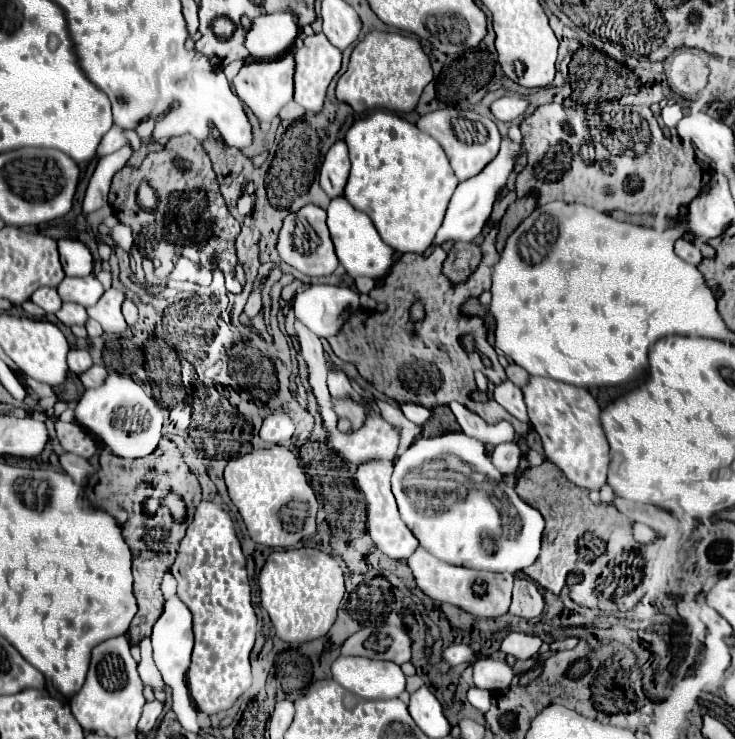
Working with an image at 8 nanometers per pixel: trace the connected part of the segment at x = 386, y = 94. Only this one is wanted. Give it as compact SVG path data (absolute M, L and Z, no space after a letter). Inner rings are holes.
M372 30L352 50L348 70L338 80L336 98L350 104L354 112L372 108L386 108L390 112L412 112L422 90L428 82L432 82L432 78L434 70L430 66L430 58L416 38Z

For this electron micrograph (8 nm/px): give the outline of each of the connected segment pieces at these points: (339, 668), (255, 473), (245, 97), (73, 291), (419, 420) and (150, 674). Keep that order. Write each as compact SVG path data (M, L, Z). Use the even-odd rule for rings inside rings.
M338 656L332 664L332 678L366 700L398 698L406 688L406 676L398 664L362 656Z
M270 446L266 450L252 450L250 454L234 458L224 468L224 480L254 542L270 548L288 548L298 544L304 536L314 534L320 504L306 472L288 448Z
M290 52L290 54L282 56L280 60L250 62L250 64L246 64L232 82L236 86L236 96L260 118L262 128L268 128L268 124L292 100L292 92L294 92L292 76L294 76L294 56Z
M84 276L84 278L64 278L58 286L58 294L64 302L76 302L82 306L94 306L98 298L104 294L102 284L96 276Z
M410 402L400 404L400 410L414 424L424 424L430 418L430 414L432 414L428 408L422 408L420 404L410 404ZM424 414L426 414L426 418L424 418Z
M144 638L140 642L140 652L142 652L142 658L138 662L138 674L144 682L144 686L150 686L154 692L164 692L166 690L166 684L162 680L162 674L160 670L156 668L154 660L152 660L152 646L150 646L150 638Z

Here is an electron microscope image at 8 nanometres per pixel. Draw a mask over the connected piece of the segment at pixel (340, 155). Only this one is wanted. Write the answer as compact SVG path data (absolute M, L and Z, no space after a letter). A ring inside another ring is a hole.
M338 140L336 144L330 146L320 166L320 186L326 190L330 198L336 198L342 194L348 182L348 174L350 174L348 146L342 140Z

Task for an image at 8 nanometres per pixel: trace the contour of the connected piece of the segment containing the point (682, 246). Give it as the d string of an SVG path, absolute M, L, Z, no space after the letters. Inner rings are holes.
M684 238L676 240L674 250L676 250L676 254L678 254L682 260L686 260L686 262L690 262L690 264L694 264L694 266L702 260L700 250L698 250L692 242L688 242L688 240L684 240Z

